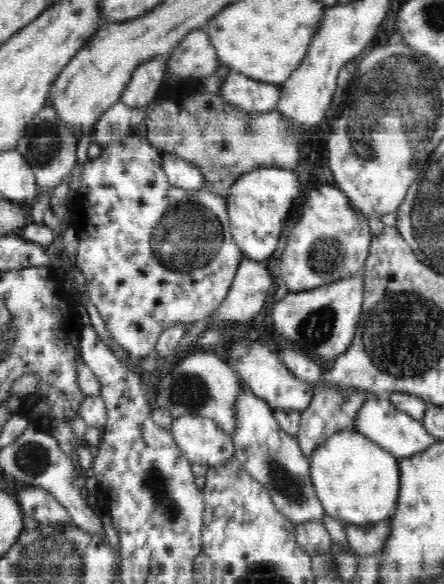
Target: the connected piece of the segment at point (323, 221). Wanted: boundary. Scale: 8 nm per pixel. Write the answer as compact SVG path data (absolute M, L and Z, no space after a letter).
M330 180L330 184L320 184L320 188L310 190L308 198L303 204L302 214L292 220L283 240L282 256L280 258L280 274L282 282L286 284L284 292L300 293L332 284L341 278L354 276L362 272L365 260L369 256L369 246L374 234L369 227L369 217L353 207L350 199Z

